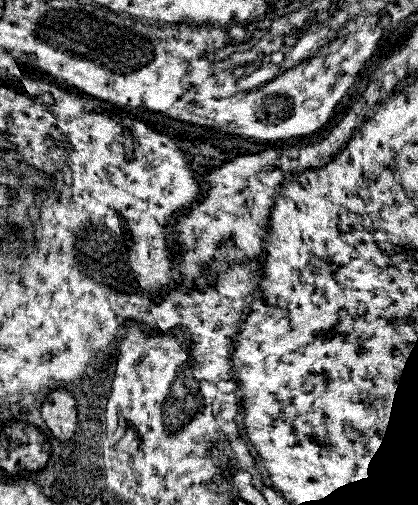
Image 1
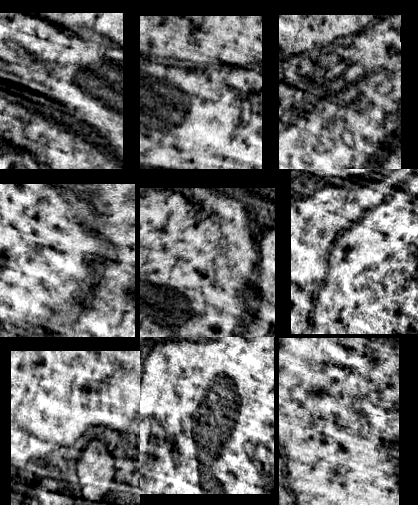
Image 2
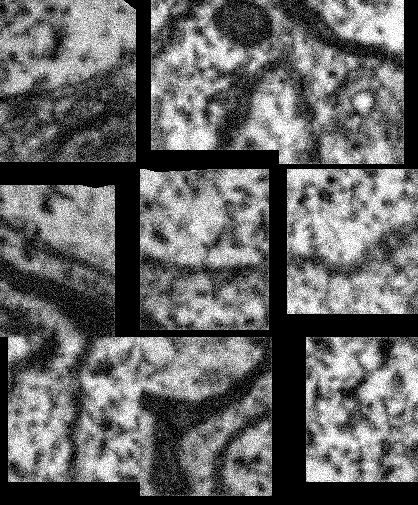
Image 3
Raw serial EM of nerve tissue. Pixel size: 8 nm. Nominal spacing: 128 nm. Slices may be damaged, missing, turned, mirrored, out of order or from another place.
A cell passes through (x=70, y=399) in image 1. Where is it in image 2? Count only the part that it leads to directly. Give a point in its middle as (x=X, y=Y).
(x=96, y=468)

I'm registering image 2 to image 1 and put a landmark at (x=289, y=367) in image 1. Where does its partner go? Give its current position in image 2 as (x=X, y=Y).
(x=311, y=412)

